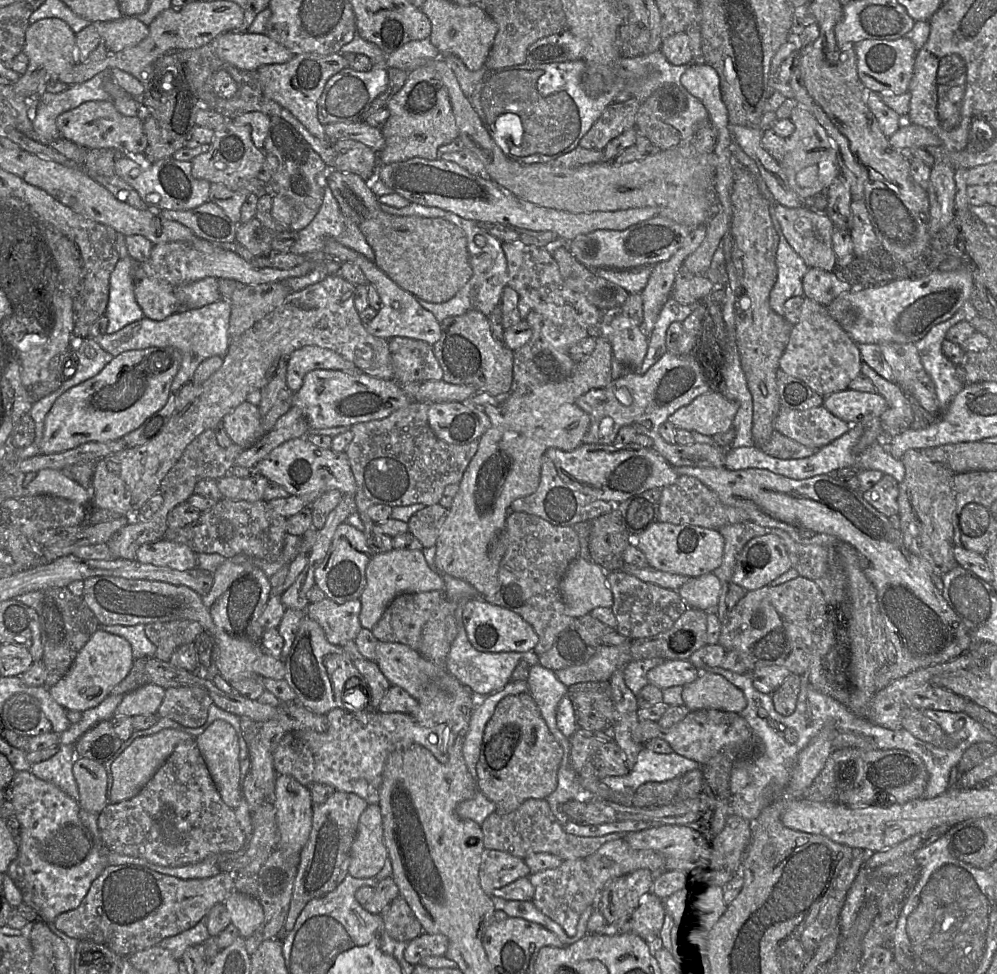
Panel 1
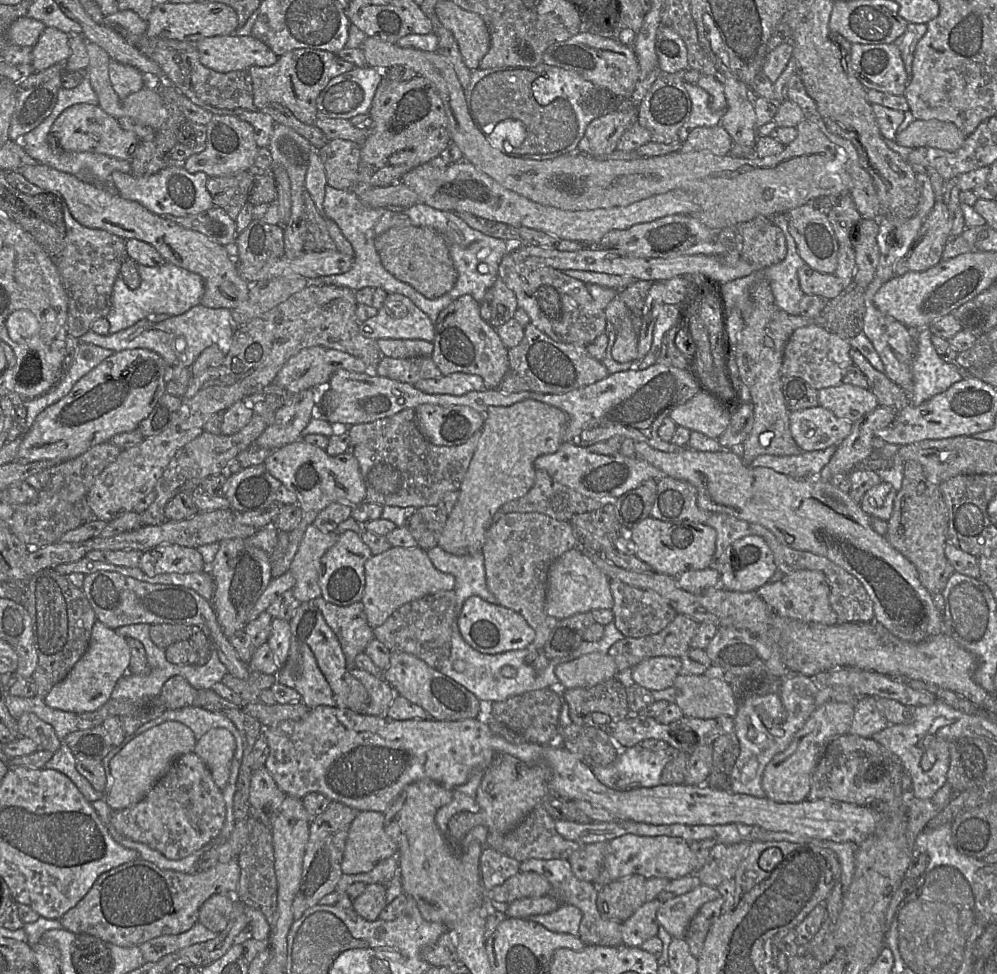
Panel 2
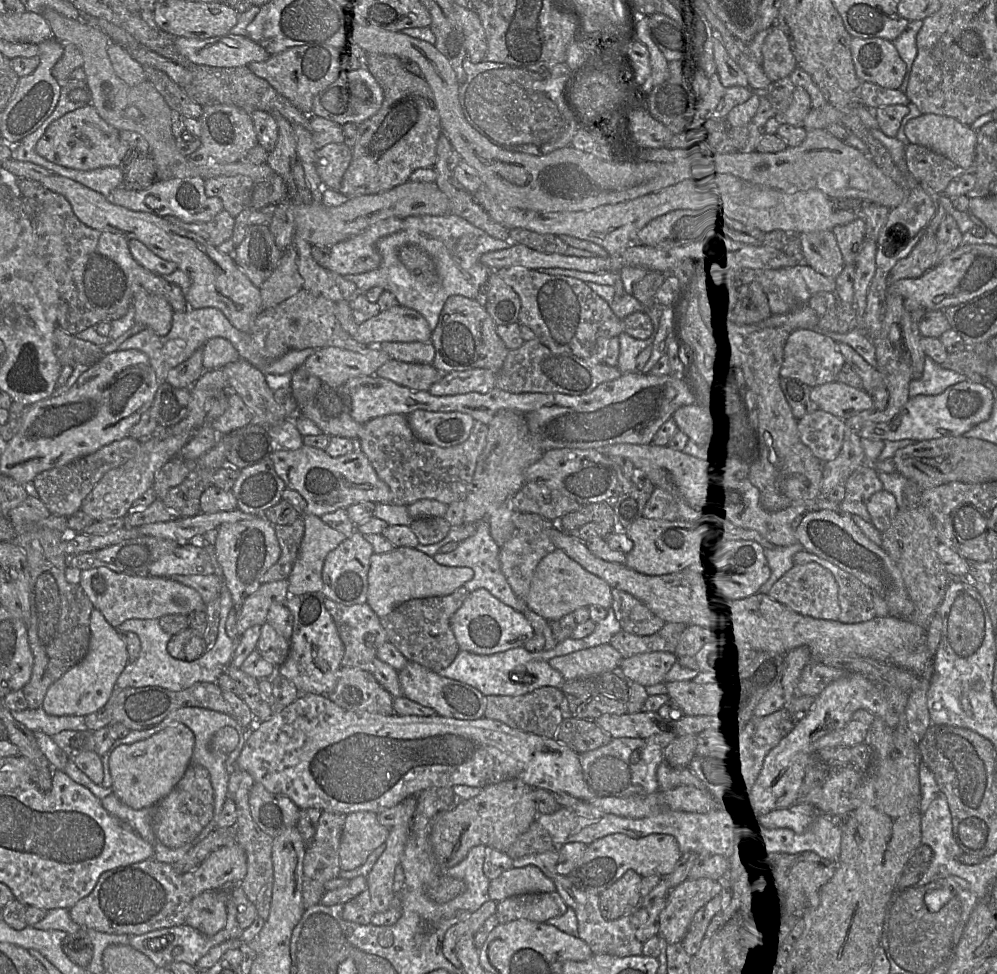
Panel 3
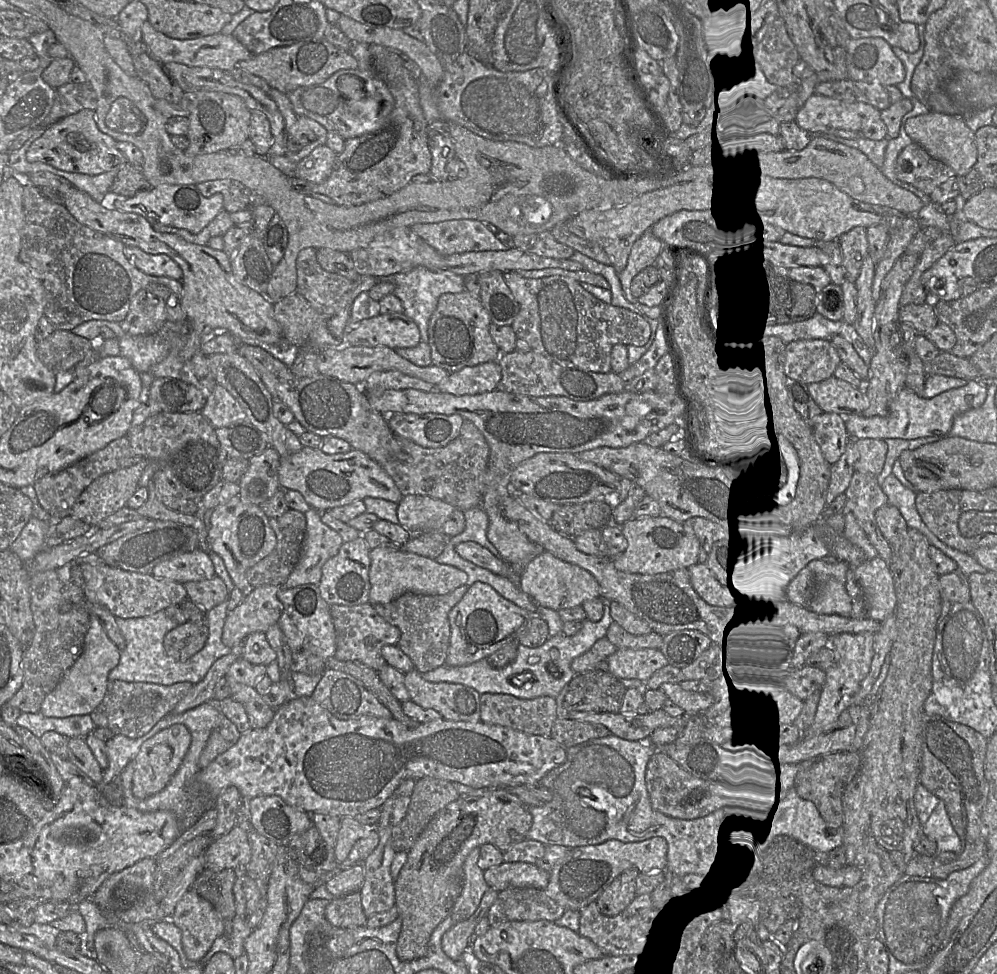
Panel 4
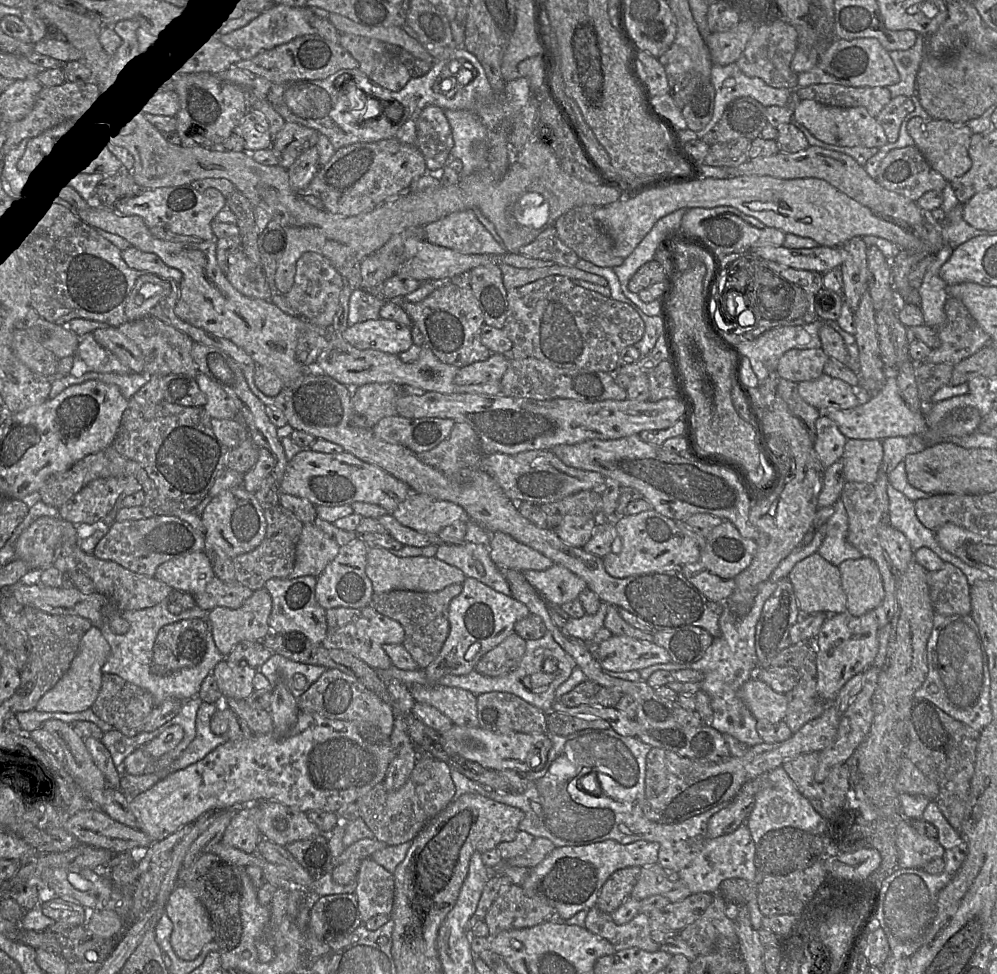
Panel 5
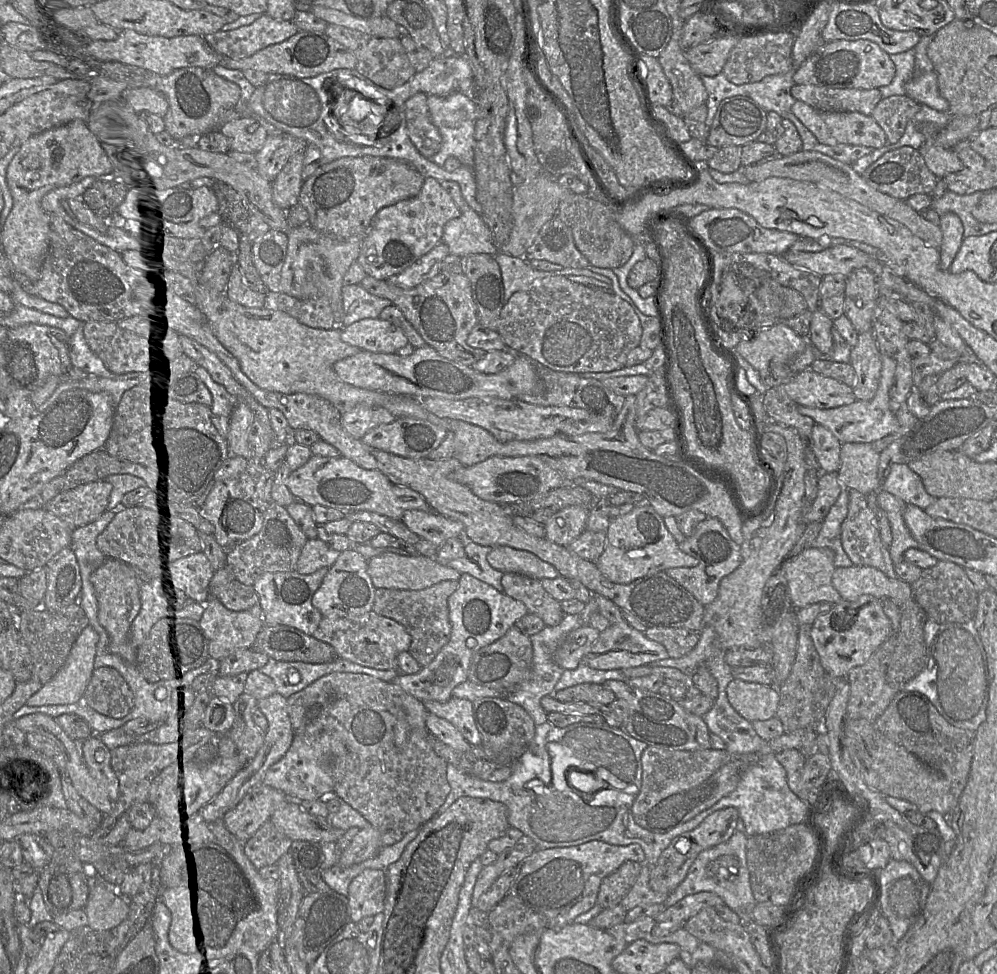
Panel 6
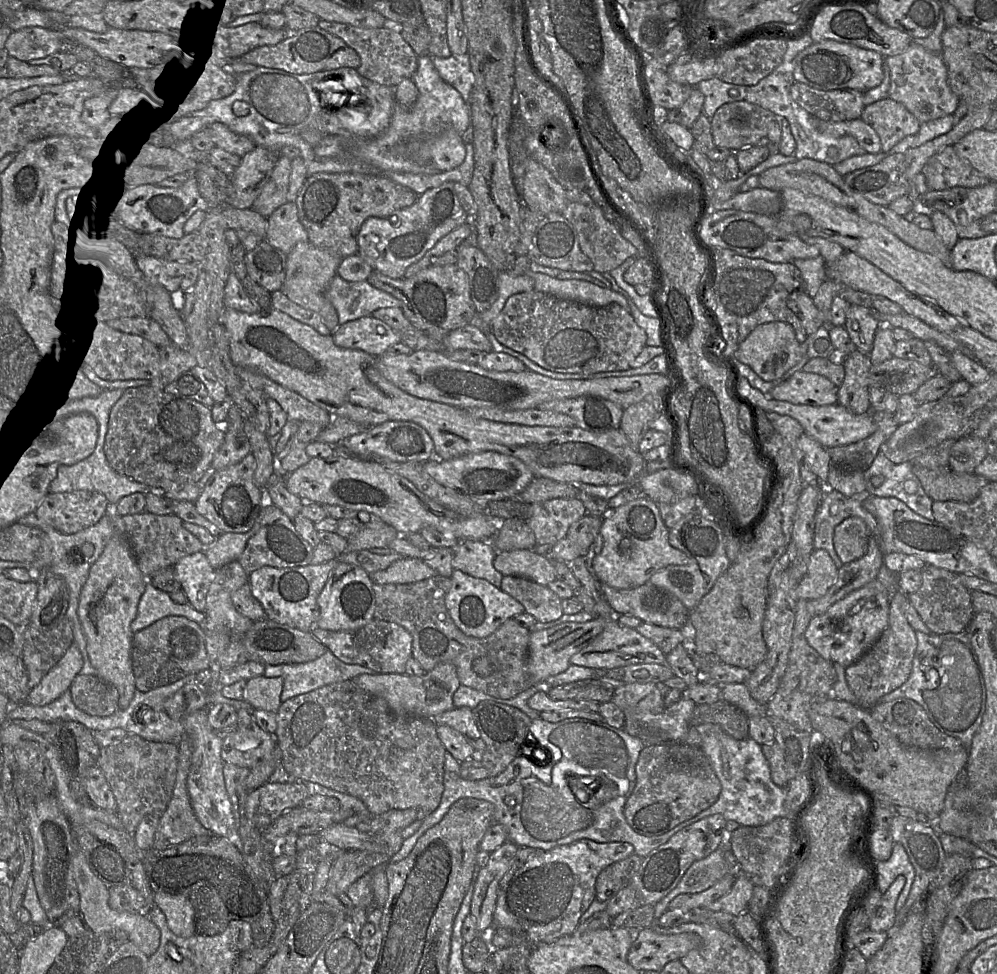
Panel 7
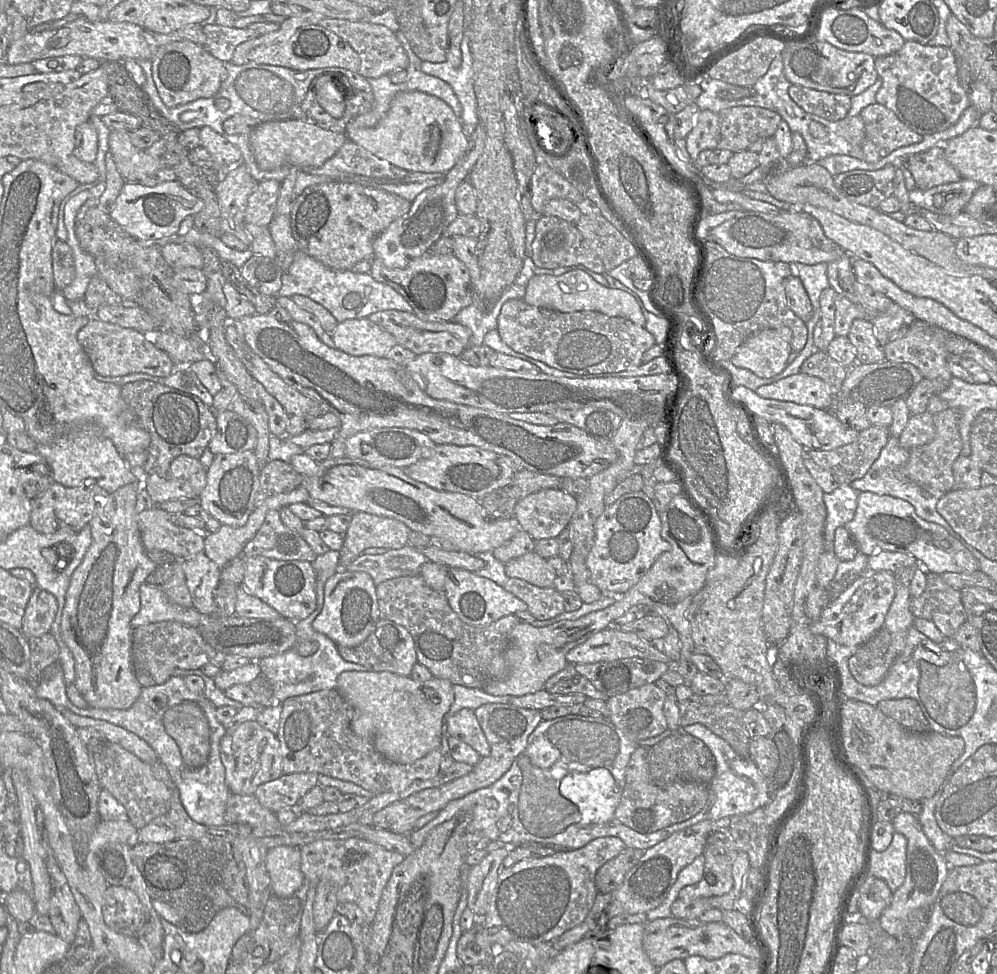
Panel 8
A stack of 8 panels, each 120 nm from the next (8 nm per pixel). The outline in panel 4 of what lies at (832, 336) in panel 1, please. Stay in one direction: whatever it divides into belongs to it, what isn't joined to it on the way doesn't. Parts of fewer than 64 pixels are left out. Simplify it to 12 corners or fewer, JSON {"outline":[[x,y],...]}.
{"outline":[[829,340],[785,345],[782,372],[809,385],[841,363]]}

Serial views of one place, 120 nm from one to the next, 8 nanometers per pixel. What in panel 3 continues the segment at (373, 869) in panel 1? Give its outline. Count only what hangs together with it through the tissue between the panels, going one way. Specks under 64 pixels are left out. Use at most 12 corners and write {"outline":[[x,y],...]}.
{"outline":[[376,813],[347,815],[340,869],[350,871],[385,843]]}

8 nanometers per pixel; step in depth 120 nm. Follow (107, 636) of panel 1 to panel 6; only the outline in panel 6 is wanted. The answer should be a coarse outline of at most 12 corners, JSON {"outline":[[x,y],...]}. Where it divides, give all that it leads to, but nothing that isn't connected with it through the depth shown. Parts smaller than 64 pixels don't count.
{"outline":[[89,624],[63,666],[26,705],[81,701],[98,634]]}

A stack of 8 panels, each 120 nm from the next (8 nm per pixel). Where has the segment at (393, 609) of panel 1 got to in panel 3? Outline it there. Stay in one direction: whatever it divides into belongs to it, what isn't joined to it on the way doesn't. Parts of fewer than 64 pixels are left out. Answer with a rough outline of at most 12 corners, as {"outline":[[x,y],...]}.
{"outline":[[468,594],[411,599],[379,617],[388,642],[435,673],[460,651],[450,619]]}

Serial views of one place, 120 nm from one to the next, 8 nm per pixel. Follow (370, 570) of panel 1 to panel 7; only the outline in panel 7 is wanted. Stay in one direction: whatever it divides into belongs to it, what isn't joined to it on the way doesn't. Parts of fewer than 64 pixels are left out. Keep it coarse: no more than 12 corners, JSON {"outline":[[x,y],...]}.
{"outline":[[403,557],[371,576],[409,584],[437,575],[422,559]]}

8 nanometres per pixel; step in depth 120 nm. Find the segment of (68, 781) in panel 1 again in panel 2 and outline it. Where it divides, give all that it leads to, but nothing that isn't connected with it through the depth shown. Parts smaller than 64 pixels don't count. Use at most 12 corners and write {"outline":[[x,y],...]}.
{"outline":[[60,748],[43,768],[67,776],[90,803],[105,798],[77,771],[70,748]]}

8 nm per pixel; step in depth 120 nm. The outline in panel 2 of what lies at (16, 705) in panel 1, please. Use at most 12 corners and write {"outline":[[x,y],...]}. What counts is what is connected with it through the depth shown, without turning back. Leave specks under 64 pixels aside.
{"outline":[[34,713],[16,721],[19,736],[39,750],[55,753],[62,741],[53,727]]}

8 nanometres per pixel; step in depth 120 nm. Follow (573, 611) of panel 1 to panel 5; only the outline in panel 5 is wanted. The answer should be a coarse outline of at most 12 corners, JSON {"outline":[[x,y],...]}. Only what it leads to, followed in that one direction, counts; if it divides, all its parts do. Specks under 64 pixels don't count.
{"outline":[[556,563],[523,575],[548,604],[575,600],[584,579]]}

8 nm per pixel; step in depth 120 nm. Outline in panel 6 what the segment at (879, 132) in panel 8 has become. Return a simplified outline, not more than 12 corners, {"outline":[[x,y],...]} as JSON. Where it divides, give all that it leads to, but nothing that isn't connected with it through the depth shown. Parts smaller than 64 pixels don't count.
{"outline":[[907,95],[882,98],[871,117],[888,144],[903,136],[920,104]]}

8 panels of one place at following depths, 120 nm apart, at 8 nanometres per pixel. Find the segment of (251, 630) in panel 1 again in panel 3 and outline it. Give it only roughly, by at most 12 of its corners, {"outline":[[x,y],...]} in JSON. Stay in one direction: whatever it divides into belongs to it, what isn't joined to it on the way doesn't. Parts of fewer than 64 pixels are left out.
{"outline":[[263,516],[224,523],[214,551],[233,606],[280,556]]}

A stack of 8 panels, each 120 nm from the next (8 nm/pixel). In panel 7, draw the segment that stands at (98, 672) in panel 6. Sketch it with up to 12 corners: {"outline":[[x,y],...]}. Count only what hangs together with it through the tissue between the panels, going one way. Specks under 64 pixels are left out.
{"outline":[[78,674],[73,703],[92,716],[119,709],[117,689],[96,675]]}

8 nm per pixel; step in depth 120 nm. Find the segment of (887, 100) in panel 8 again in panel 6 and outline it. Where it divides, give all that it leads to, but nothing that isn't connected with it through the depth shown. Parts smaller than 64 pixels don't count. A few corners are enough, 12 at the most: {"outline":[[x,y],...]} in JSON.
{"outline":[[934,70],[905,84],[905,95],[937,111],[948,112]]}

